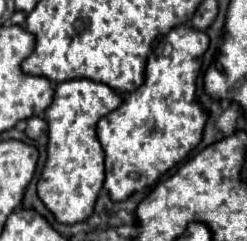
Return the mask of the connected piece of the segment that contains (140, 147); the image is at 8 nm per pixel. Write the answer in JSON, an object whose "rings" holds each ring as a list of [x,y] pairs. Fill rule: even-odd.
{"rings":[[[174,27],[148,55],[144,83],[124,97],[122,105],[102,117],[96,127],[104,149],[104,189],[112,201],[124,201],[134,191],[144,191],[180,163],[200,143],[206,113],[196,103],[196,77],[200,57],[208,49],[208,35],[190,27]]]}

